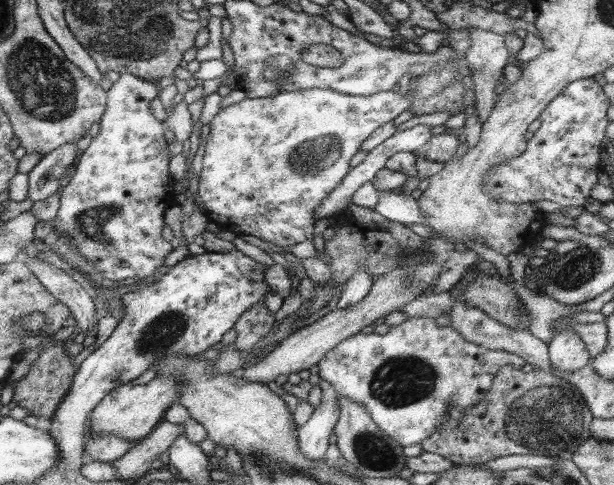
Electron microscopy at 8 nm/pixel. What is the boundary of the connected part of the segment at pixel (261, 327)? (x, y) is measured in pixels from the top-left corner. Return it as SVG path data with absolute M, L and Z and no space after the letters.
M262 302L248 308L236 322L236 348L240 352L248 352L256 342L260 342L260 338L264 338L272 330L272 324L274 314L268 312Z

